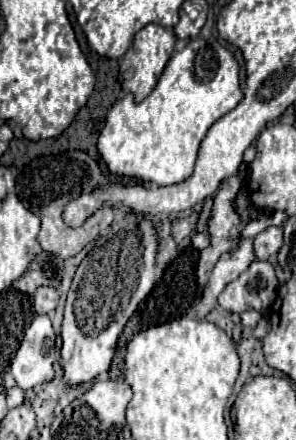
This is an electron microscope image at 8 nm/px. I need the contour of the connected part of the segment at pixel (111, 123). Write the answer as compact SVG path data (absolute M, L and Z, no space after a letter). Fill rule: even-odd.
M201 37L193 39L183 51L173 53L163 75L159 77L155 91L147 99L135 103L133 95L127 93L121 101L117 101L111 107L111 111L107 113L105 127L99 135L97 149L103 161L107 163L109 171L119 177L135 177L155 185L173 185L185 181L193 173L199 145L205 133L209 131L209 127L225 113L235 109L241 99L243 91L239 85L239 65L233 53L215 39L201 39Z

